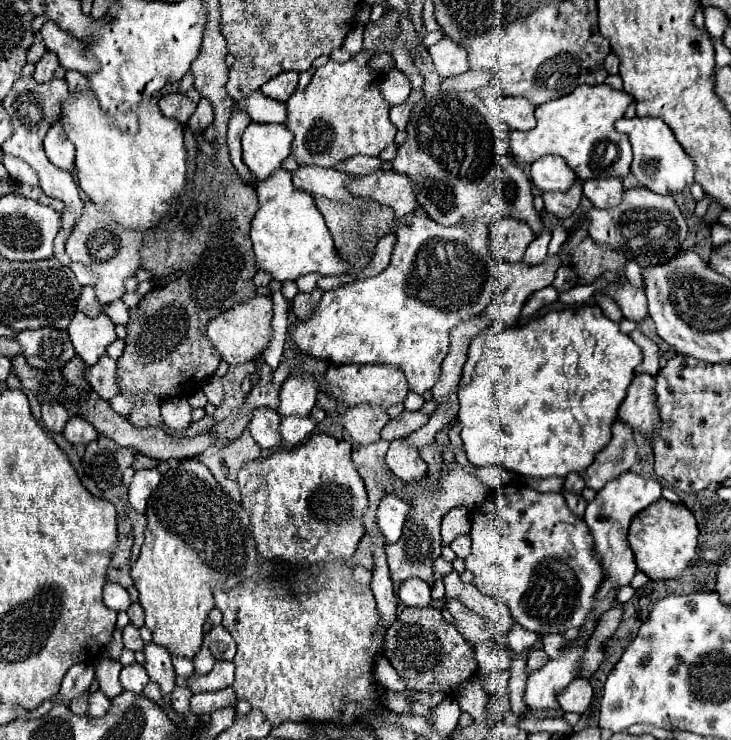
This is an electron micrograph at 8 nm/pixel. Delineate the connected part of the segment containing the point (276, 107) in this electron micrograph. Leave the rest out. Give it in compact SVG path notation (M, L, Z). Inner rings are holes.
M260 90L250 94L246 100L234 104L240 110L246 110L254 122L286 122L286 104L264 96Z

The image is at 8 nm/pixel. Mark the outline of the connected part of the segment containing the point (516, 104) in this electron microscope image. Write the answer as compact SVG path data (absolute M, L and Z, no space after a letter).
M510 96L502 98L498 116L510 126L510 130L528 132L536 126L534 106L524 98L510 98Z

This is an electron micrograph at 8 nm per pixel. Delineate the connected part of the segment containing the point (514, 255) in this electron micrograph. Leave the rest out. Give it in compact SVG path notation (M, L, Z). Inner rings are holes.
M502 218L490 228L490 250L502 262L520 262L524 250L534 240L532 230L518 220Z

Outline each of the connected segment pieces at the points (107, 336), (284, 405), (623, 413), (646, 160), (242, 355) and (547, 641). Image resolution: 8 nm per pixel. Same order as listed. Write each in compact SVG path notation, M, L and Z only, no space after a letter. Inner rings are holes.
M76 312L68 326L68 334L76 354L88 366L96 364L106 348L116 340L114 322L106 314L86 316L84 312Z
M298 372L290 376L280 390L280 416L308 416L316 402L316 382L314 376Z
M636 374L632 384L628 386L628 394L620 406L618 416L636 432L642 432L648 442L652 442L652 434L656 432L658 406L656 406L656 380L648 374Z
M620 118L616 122L616 130L630 136L630 144L634 150L634 162L632 162L632 174L638 178L638 182L644 188L650 188L650 192L672 196L682 194L686 188L694 182L694 164L688 152L684 152L682 144L676 140L674 132L664 124L660 118Z
M256 294L252 296L252 300L236 304L228 312L220 312L216 318L212 318L206 324L206 338L214 344L222 360L226 360L230 366L244 364L248 360L256 360L266 350L272 336L270 320L272 320L272 298Z
M548 634L542 638L544 640L544 650L548 652L548 656L560 656L560 648L564 648L564 644L568 644L568 638L564 638L562 634Z

